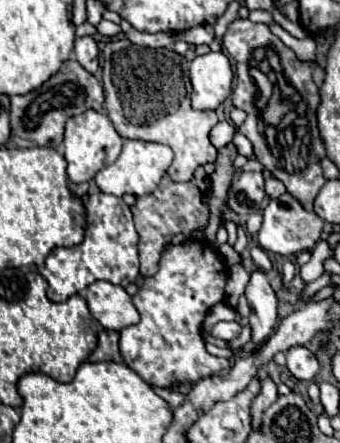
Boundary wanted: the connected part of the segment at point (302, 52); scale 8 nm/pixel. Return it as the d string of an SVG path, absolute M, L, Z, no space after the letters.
M271 24L271 32L273 32L287 48L291 48L301 62L313 62L313 60L315 60L315 40L313 40L311 36L307 36L305 40L297 40L297 38L293 38L289 32L285 32L279 24Z

